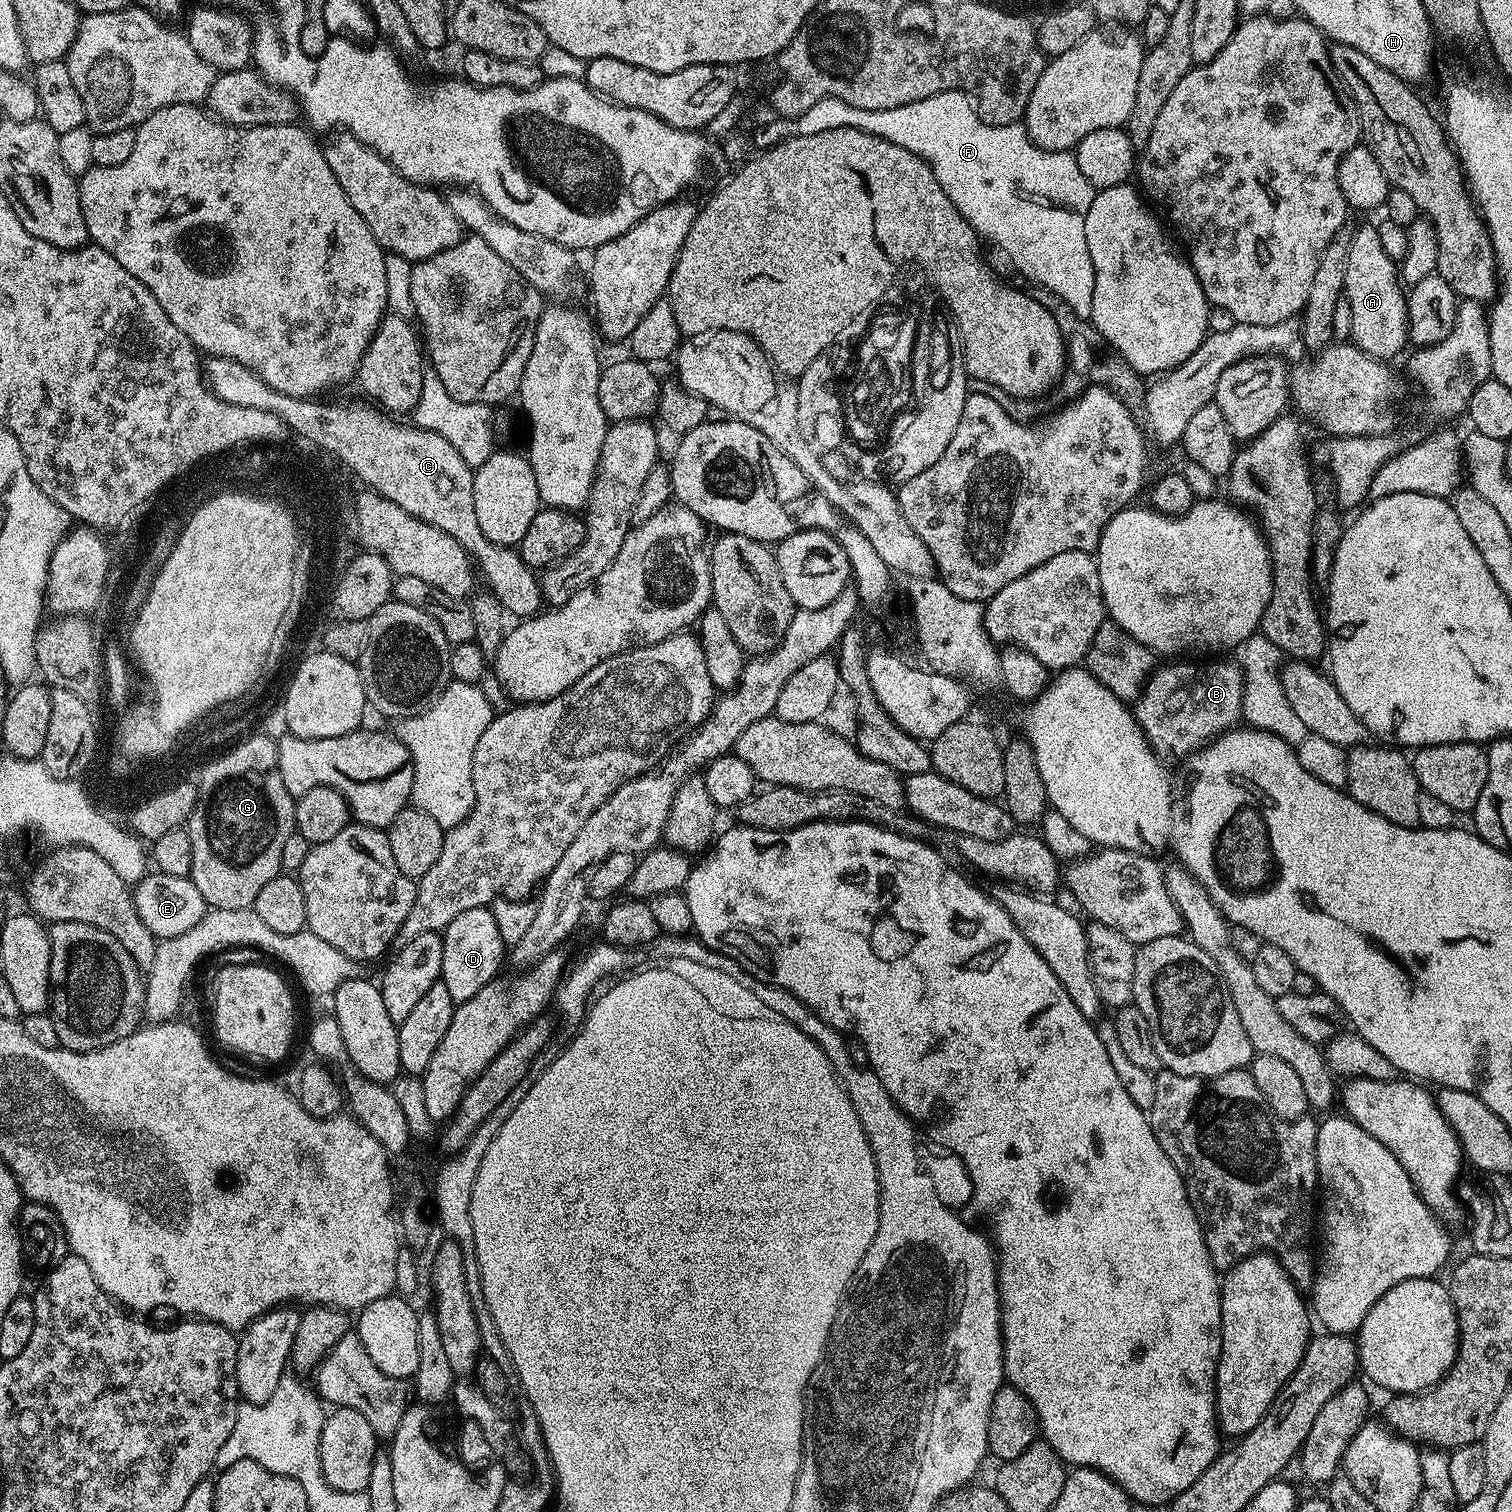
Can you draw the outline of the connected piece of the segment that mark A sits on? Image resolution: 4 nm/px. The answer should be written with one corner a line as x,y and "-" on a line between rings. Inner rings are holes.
1364,224
1352,233
1350,242
1350,259
1346,261
1346,282
1344,283
1344,299
1350,302
1350,326
1352,334
1351,343
1355,344
1366,354
1376,360
1391,361
1391,356
1396,356
1403,350
1404,344
1409,343
1408,338
1408,302
1405,289
1398,271
1397,261
1382,250
1382,242
1378,242
1376,224

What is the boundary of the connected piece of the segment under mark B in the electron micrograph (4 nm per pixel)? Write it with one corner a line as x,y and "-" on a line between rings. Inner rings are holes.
1168,662
1165,663
1168,664
1165,668
1157,667
1149,676
1148,683
1134,701
1134,715
1153,752
1173,752
1176,756
1181,755
1180,757
1199,752
1223,732
1231,732
1241,723
1244,674
1235,662
1216,663
1220,662

